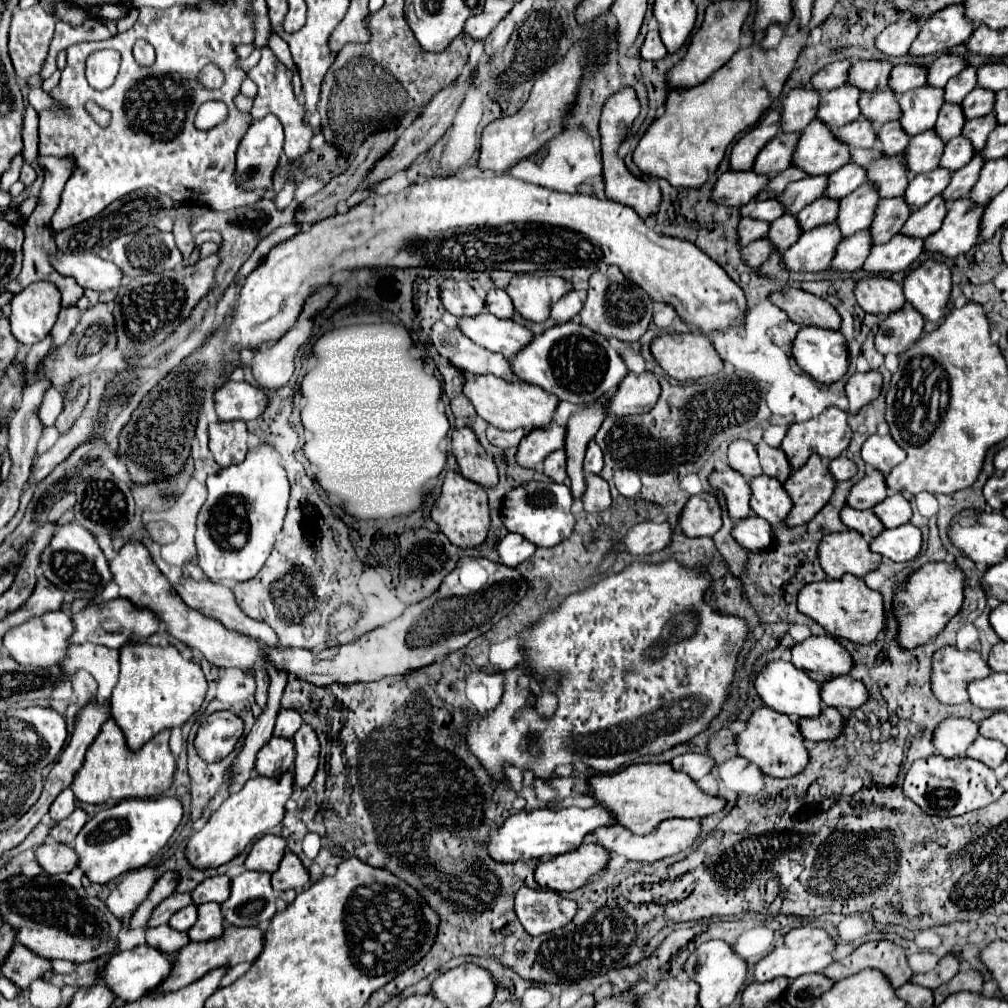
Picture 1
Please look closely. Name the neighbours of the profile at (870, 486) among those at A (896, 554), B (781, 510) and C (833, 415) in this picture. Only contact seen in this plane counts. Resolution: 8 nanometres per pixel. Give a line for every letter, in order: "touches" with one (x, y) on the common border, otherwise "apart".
A: apart
B: apart
C: apart

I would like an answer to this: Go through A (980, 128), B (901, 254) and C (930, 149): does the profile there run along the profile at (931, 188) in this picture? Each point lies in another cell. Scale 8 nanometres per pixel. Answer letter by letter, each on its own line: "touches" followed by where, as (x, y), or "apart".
A: apart
B: apart
C: touches (925, 171)

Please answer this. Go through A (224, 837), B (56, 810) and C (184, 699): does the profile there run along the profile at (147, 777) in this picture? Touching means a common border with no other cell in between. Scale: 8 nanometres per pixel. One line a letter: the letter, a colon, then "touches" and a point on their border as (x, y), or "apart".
A: apart
B: touches (73, 794)
C: touches (125, 739)

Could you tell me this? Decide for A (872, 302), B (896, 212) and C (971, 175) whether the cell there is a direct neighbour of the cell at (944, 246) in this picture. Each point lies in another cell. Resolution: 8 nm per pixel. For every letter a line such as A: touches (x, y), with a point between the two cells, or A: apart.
A: apart
B: apart
C: touches (958, 198)

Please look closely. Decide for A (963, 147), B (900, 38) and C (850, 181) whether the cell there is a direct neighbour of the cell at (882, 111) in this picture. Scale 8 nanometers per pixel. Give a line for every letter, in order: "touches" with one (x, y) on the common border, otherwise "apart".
A: apart
B: apart
C: apart

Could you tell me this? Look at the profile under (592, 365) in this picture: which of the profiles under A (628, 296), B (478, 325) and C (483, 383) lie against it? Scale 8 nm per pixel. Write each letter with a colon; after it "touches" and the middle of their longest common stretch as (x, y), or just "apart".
A: touches (594, 331)
B: touches (522, 347)
C: touches (539, 386)

